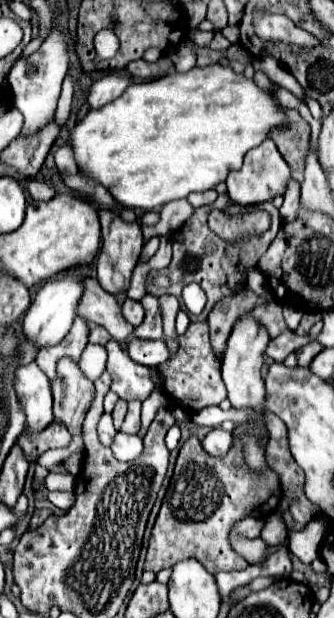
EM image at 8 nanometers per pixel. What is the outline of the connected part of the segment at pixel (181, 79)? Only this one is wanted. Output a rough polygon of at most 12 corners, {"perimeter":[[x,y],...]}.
{"perimeter":[[215,64],[131,84],[69,142],[125,208],[215,188],[279,102]]}

